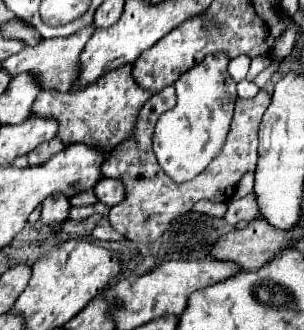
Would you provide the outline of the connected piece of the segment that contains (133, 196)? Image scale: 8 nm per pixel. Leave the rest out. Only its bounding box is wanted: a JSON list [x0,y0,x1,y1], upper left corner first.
[101,87,271,243]

